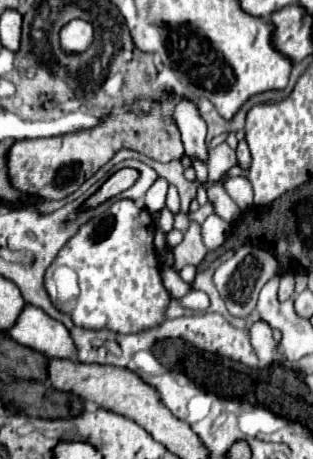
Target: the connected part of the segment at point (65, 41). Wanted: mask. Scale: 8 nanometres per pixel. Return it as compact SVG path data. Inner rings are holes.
M81 18L67 22L59 32L59 48L65 56L77 56L93 44L93 24Z

